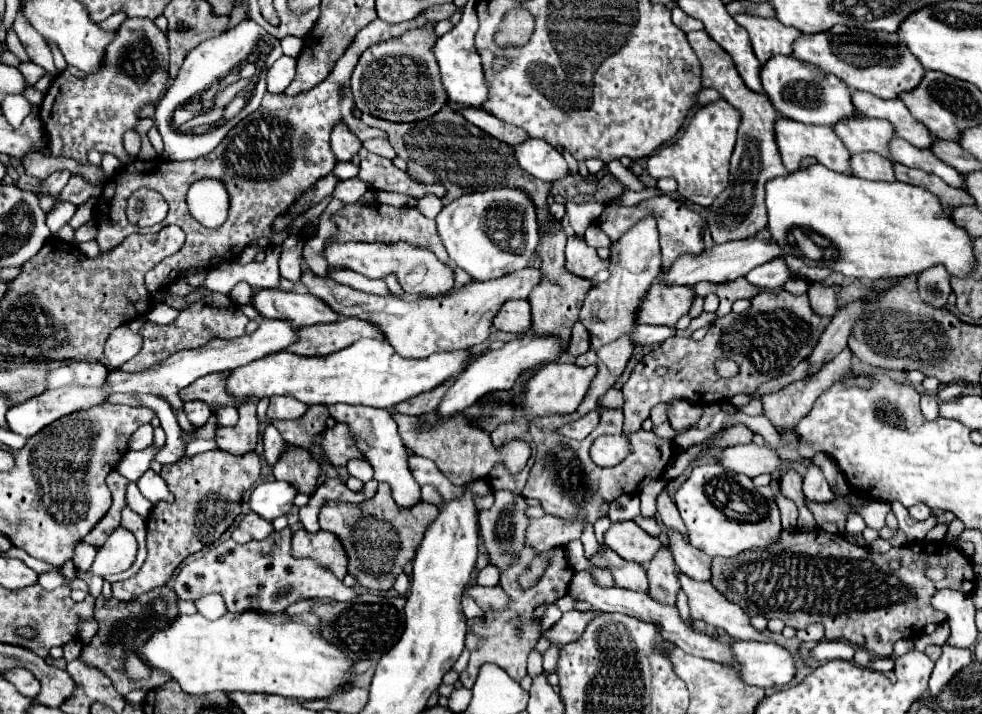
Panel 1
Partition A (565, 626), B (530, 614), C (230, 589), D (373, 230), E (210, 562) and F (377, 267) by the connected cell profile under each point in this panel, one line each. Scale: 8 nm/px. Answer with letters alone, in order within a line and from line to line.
A
B
C E
D
F

